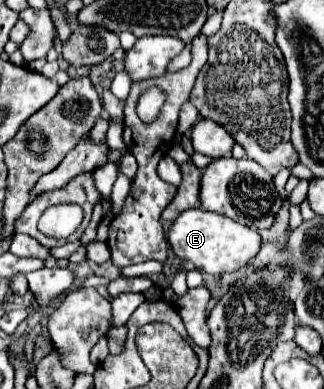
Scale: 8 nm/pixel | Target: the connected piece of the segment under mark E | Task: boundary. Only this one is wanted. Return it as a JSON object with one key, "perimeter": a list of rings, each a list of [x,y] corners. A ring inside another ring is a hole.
{"perimeter":[[[194,207],[190,211],[180,213],[170,229],[168,229],[168,243],[172,253],[186,263],[192,263],[198,271],[210,273],[210,275],[222,275],[232,273],[244,267],[262,247],[262,239],[256,229],[242,227],[240,223],[222,217],[220,213],[210,213],[206,209]]]}

